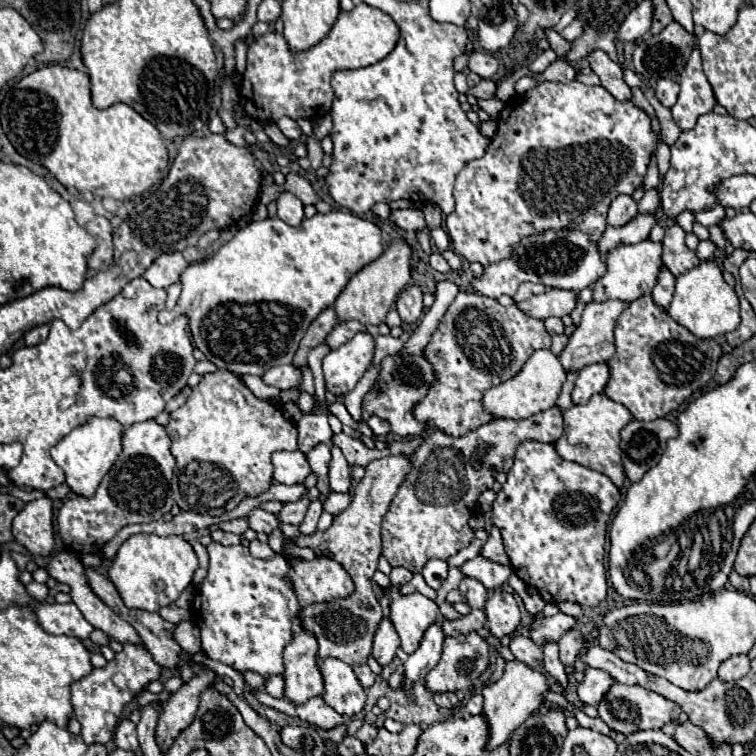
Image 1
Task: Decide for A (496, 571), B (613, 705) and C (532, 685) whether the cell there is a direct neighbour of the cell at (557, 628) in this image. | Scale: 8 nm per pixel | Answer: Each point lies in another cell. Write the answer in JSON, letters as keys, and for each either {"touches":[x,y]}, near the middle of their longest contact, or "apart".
{"A":"apart","B":"apart","C":"apart"}

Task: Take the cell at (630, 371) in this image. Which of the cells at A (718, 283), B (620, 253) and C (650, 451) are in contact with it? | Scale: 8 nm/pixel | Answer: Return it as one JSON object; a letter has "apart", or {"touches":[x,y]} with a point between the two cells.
{"A":{"touches":[688,329]},"B":{"touches":[639,298]},"C":{"touches":[651,420]}}

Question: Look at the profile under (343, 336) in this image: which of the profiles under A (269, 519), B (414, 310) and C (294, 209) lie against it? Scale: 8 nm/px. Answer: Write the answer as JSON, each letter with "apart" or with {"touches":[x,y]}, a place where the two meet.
{"A":"apart","B":"apart","C":"apart"}

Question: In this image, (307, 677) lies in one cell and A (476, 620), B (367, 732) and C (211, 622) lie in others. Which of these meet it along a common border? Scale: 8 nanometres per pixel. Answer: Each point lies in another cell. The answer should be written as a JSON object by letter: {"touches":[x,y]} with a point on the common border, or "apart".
{"A":"apart","B":"apart","C":{"touches":[283,652]}}

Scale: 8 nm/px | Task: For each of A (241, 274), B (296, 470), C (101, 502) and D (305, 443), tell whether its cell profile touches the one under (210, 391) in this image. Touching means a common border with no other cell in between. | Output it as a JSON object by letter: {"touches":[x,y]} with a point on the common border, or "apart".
{"A":{"touches":[227,370]},"B":{"touches":[271,459]},"C":{"touches":[171,452]},"D":{"touches":[297,435]}}

